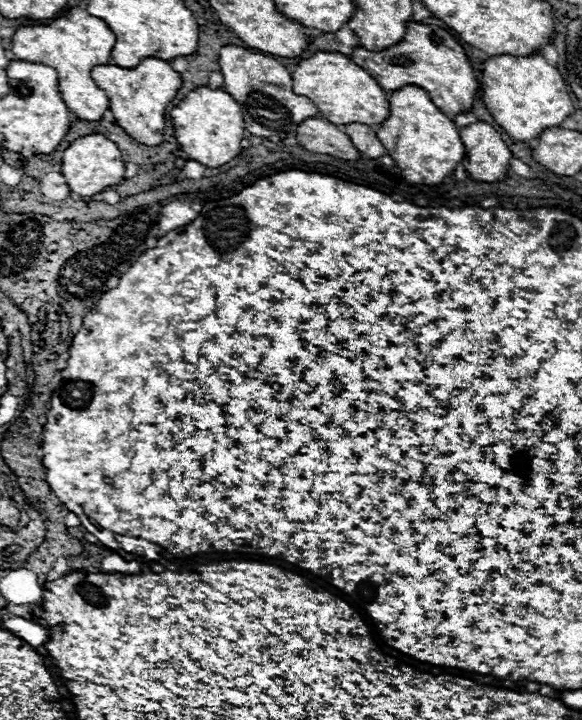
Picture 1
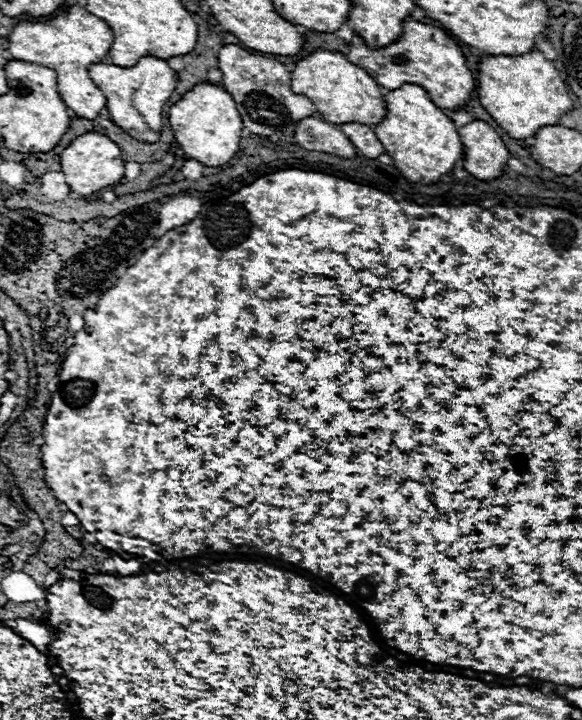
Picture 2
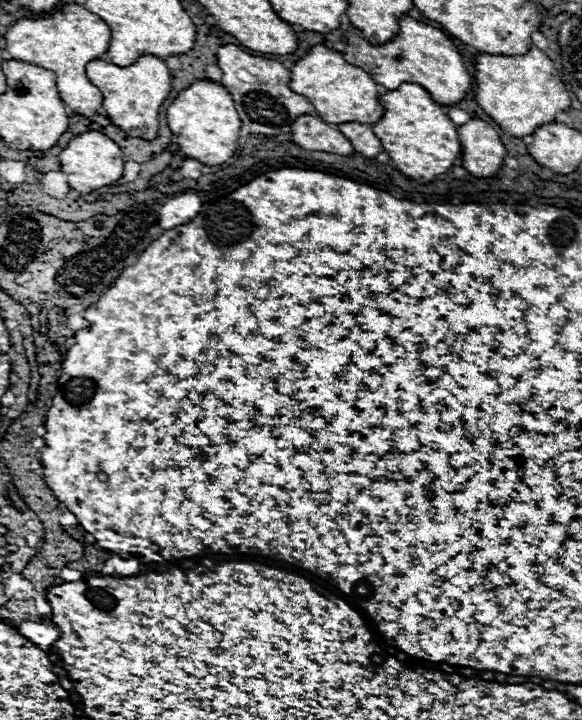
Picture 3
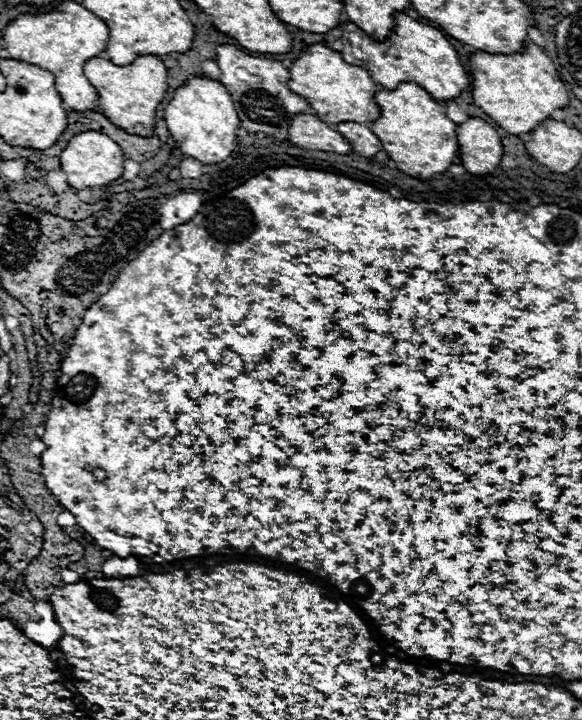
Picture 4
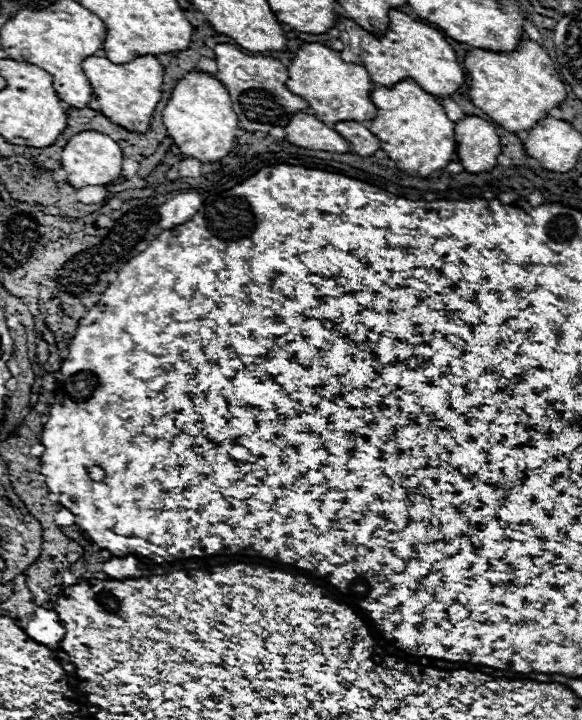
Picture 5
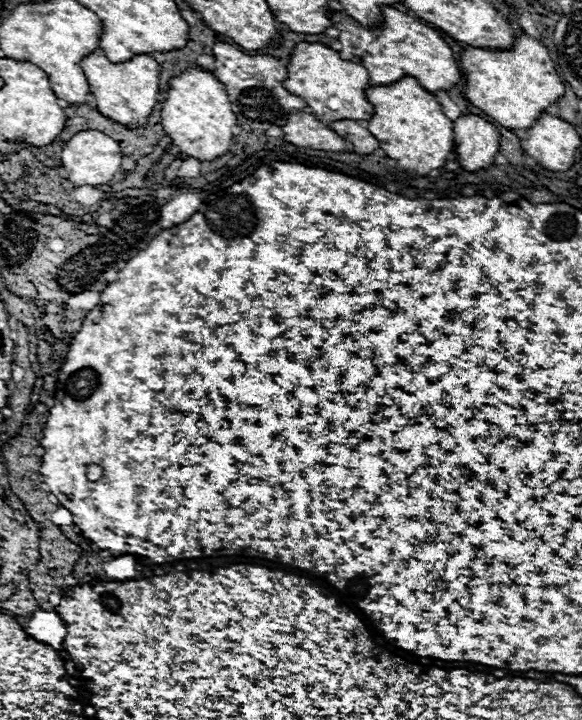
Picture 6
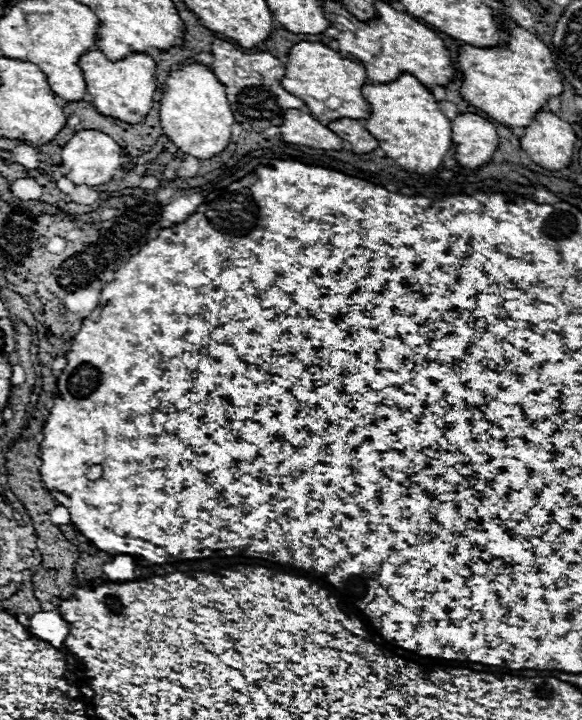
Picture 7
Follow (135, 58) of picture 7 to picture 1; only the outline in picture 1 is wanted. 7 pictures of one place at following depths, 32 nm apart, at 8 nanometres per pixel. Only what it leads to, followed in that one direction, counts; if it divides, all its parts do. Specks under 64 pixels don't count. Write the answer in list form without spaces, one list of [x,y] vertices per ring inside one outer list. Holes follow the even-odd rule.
[[[144,58],[136,68],[120,68],[114,64],[96,66],[92,78],[100,90],[110,98],[110,112],[116,118],[116,124],[130,132],[140,144],[162,144],[166,128],[166,106],[178,94],[182,86],[182,76],[166,62],[158,58]]]

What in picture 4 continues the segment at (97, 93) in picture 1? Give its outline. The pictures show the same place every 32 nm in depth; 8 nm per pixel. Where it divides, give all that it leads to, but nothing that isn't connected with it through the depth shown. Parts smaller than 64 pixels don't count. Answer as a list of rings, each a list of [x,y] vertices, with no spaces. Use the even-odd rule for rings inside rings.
[[[62,2],[48,12],[18,16],[4,28],[2,40],[12,60],[36,64],[56,76],[56,90],[68,108],[76,112],[96,112],[100,96],[84,76],[86,60],[104,52],[108,42],[108,26],[96,14],[76,2]]]

